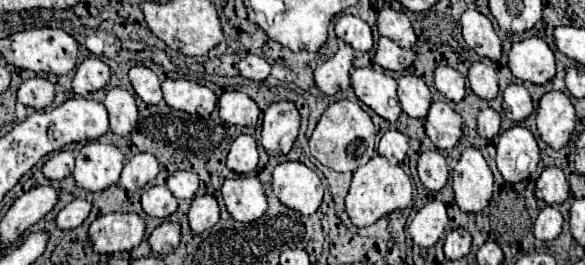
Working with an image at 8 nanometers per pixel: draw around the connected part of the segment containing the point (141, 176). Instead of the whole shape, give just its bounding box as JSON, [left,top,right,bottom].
[118,152,160,190]

